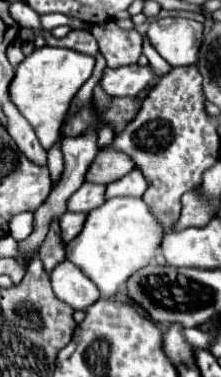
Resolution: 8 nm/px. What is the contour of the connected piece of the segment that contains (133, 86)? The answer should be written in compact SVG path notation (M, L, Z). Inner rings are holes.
M120 66L120 68L104 68L104 76L100 80L100 86L106 94L110 94L112 98L118 96L136 96L142 88L148 86L148 82L152 80L152 72L148 66Z

